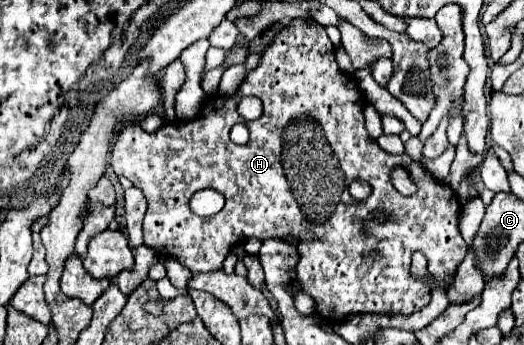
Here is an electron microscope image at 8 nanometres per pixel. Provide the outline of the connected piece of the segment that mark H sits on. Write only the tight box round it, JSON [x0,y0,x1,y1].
[112,19,468,323]

